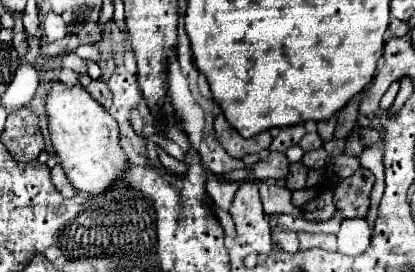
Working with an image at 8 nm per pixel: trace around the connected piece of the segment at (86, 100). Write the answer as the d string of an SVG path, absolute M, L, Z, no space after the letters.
M62 82L52 84L52 90L46 98L46 108L50 122L50 142L74 188L90 196L110 190L110 186L122 178L128 166L128 156L120 146L116 120L86 92L86 88L66 88Z

